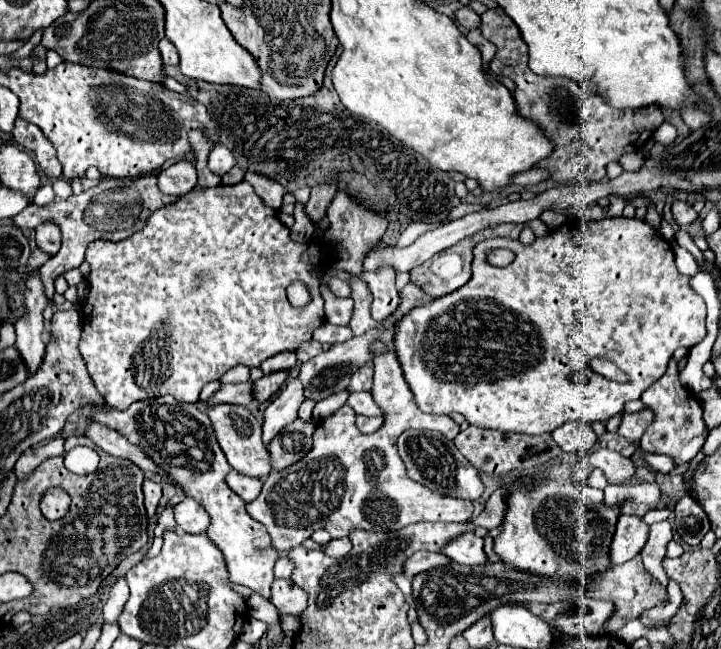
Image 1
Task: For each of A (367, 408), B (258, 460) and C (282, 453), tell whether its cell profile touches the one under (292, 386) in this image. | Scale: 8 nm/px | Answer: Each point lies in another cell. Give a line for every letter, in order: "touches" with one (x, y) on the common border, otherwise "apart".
A: apart
B: touches (261, 435)
C: touches (281, 431)

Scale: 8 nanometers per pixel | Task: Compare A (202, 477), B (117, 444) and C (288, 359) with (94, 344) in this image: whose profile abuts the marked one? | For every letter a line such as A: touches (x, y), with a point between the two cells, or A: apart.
A: touches (152, 397)
B: apart
C: touches (276, 353)

